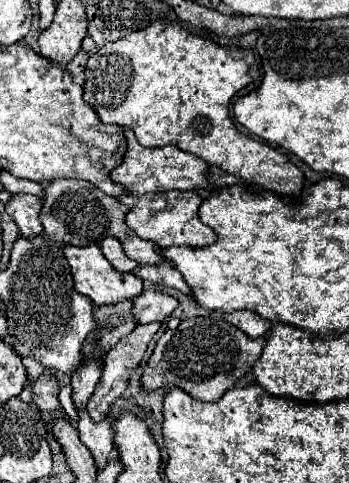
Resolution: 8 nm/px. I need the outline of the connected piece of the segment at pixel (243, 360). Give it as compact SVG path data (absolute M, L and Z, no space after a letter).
M217 314L183 320L177 330L165 330L157 340L153 354L145 362L141 386L149 392L157 388L181 388L201 402L215 402L249 372L261 356L265 342L267 336L251 340Z

